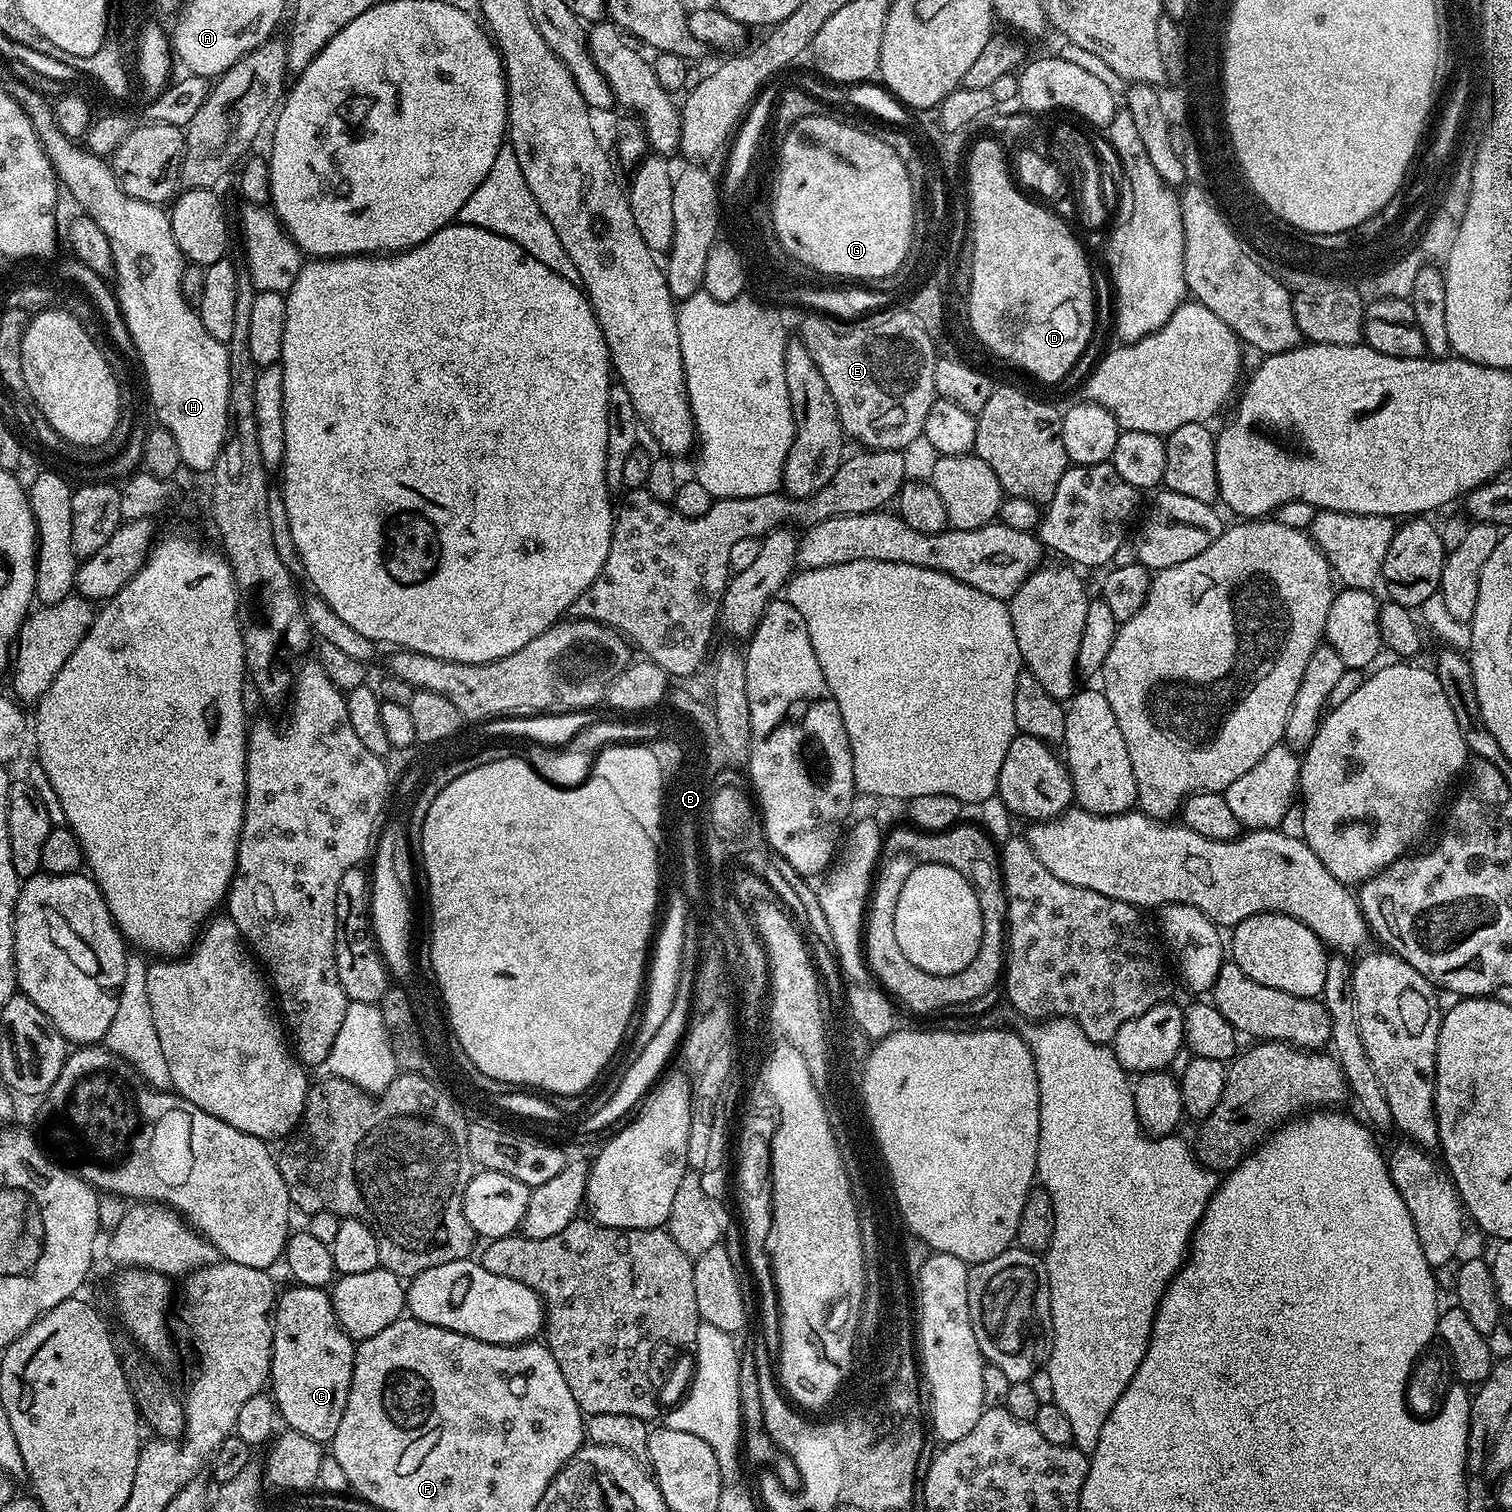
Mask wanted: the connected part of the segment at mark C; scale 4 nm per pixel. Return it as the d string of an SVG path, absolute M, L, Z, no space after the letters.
M291 1287L277 1295L272 1313L270 1395L276 1401L279 1419L285 1420L291 1431L330 1442L346 1410L356 1344L336 1320L325 1289Z

